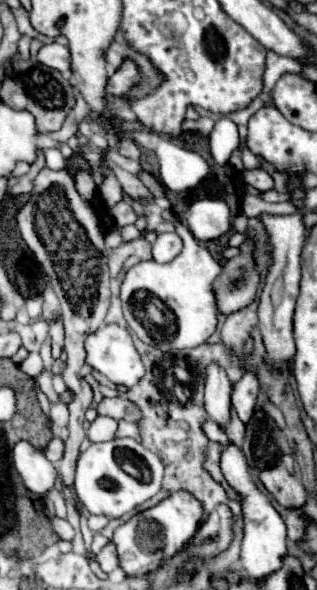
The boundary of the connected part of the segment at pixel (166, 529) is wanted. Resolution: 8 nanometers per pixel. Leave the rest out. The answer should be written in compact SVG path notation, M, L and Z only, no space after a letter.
M177 490L169 498L161 500L157 506L133 516L129 522L119 526L113 534L113 544L117 546L119 552L119 564L127 574L135 574L141 568L175 556L181 552L189 542L193 542L199 534L201 526L201 516L203 516L203 502L197 500L191 492L187 490Z

